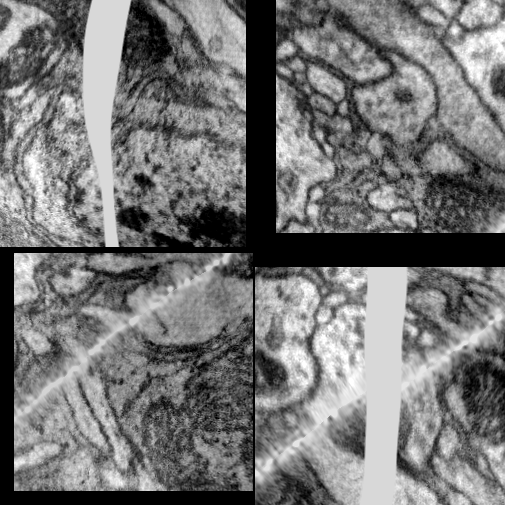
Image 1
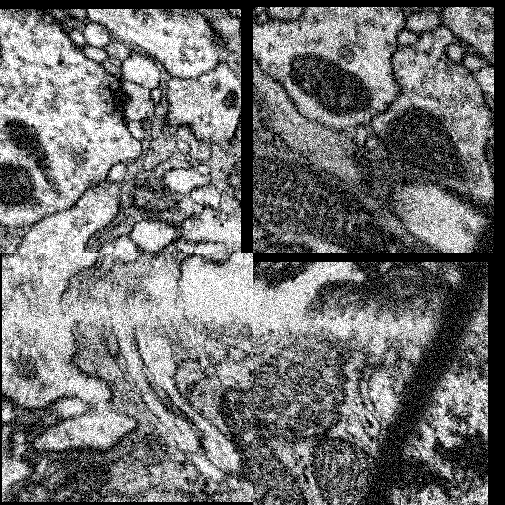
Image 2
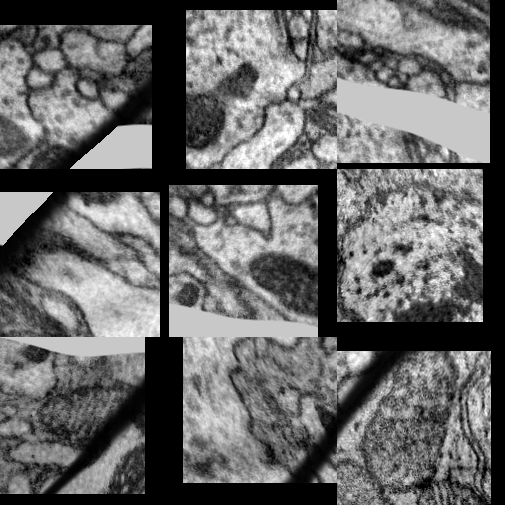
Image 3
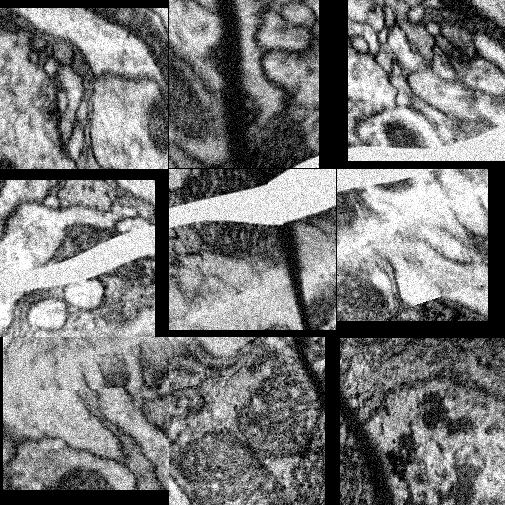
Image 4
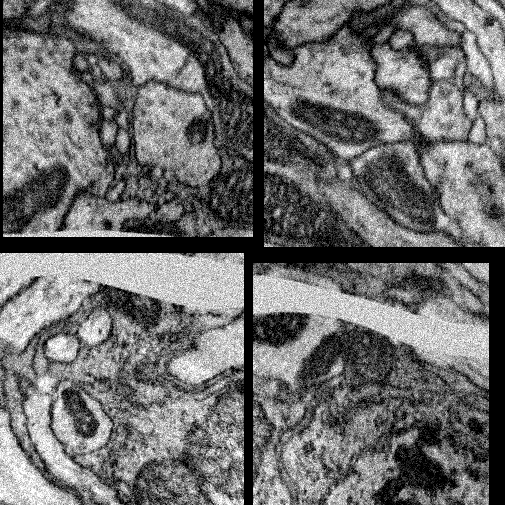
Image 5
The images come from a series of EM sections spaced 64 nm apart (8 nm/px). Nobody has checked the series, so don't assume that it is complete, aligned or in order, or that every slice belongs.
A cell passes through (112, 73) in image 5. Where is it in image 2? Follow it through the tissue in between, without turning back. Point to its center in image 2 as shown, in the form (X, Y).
(116, 50)

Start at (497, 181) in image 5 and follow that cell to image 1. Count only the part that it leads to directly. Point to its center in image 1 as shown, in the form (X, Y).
(448, 441)

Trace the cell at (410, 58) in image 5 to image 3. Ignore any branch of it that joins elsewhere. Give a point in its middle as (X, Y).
(37, 80)

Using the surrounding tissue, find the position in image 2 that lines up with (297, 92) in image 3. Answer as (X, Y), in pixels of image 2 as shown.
(125, 167)

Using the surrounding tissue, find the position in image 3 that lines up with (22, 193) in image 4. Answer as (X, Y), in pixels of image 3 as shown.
(273, 85)

